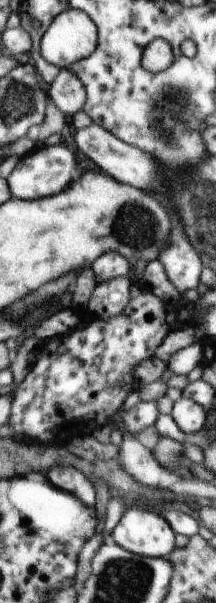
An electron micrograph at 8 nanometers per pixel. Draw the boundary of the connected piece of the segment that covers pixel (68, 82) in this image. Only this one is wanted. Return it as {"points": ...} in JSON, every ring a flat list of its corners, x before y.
{"points":[[67,68,58,71,46,91,49,93,49,101,55,104,64,115,75,115,86,102,84,85]]}

